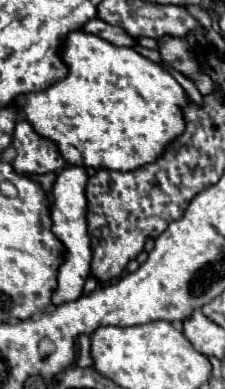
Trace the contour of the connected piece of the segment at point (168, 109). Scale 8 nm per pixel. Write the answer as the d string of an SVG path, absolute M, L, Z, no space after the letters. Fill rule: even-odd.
M85 31L69 33L63 45L63 61L67 61L69 65L69 75L63 81L51 85L41 93L21 95L17 99L17 105L39 135L59 145L59 151L69 165L85 169L133 171L141 165L157 161L163 151L183 135L183 107L189 105L189 95L163 65L153 63L131 47L117 47L101 39L99 35L91 35Z

